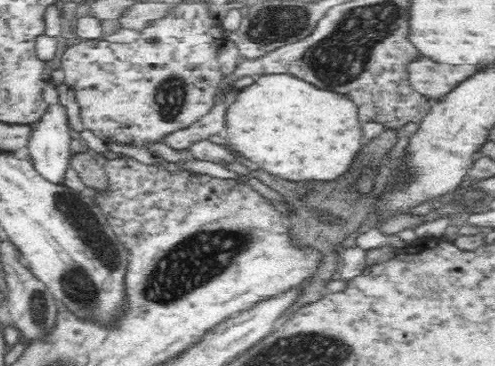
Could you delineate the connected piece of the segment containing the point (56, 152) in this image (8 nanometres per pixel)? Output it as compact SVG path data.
M49 104L46 112L40 116L40 120L31 129L27 147L30 150L30 160L45 180L56 185L62 185L66 170L70 168L70 141L73 138L73 131L69 125L67 108L62 104Z

